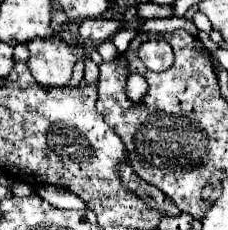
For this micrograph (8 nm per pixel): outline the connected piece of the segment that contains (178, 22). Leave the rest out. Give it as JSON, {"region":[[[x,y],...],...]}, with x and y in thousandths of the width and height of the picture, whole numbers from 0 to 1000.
{"region":[[[746,74],[746,83],[640,83],[605,143],[737,143],[737,135],[772,135],[772,126],[825,126],[825,143],[842,143],[851,161],[868,152],[868,126],[851,117],[851,100],[816,74]]]}

